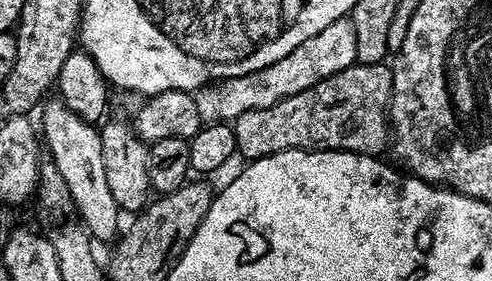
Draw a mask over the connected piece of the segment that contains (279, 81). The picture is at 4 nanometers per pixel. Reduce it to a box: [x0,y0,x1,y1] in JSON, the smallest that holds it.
[193,17,356,124]

